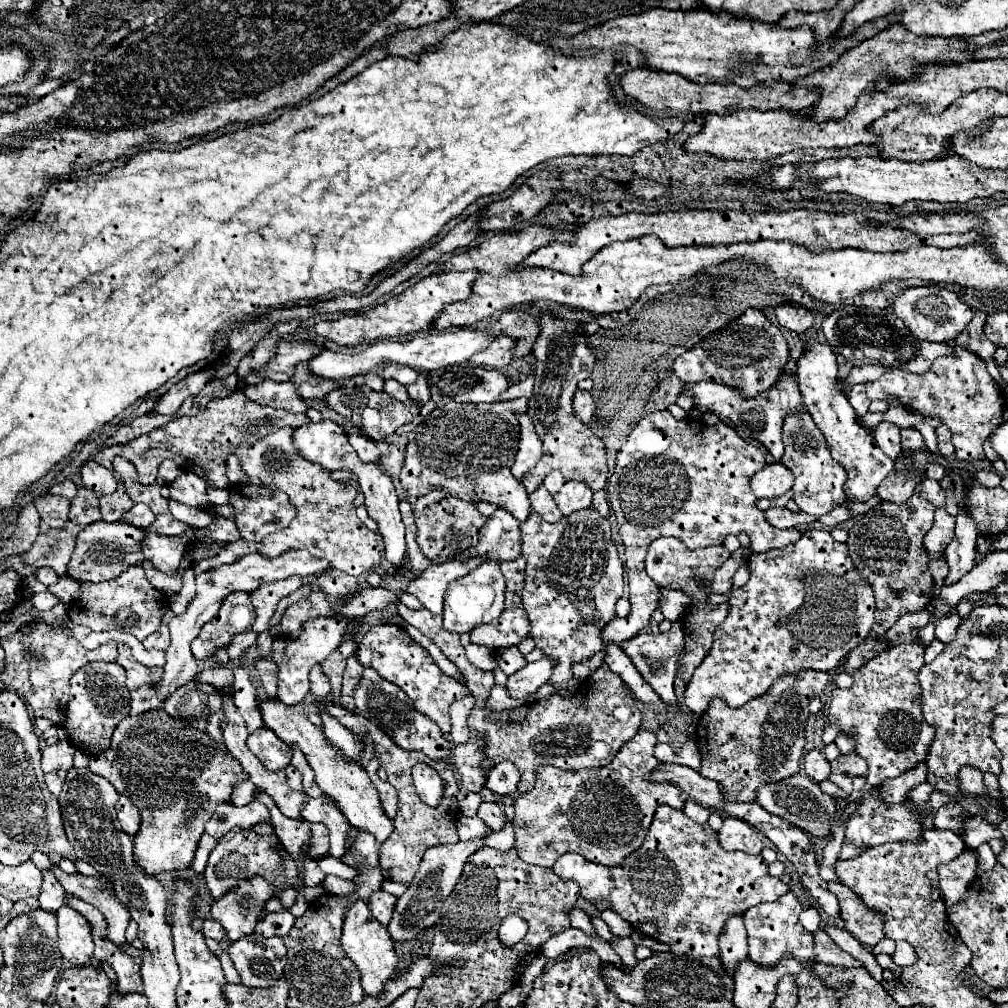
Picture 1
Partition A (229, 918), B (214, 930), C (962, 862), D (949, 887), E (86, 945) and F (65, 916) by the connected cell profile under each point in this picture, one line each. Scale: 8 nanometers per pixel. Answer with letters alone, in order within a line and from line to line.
A
B
C D
E F

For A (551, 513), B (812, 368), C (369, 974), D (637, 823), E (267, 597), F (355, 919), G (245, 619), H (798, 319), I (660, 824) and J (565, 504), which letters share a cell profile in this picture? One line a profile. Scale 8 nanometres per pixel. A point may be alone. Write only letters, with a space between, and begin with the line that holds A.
A
B
C F
D
E
G
H
I
J

